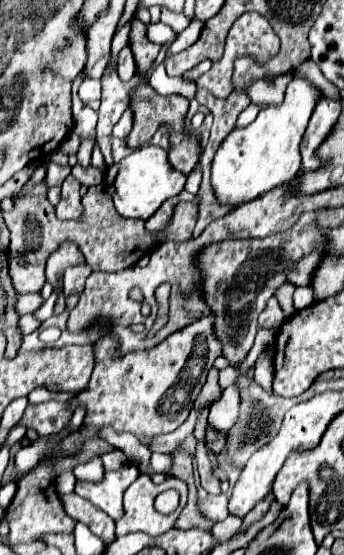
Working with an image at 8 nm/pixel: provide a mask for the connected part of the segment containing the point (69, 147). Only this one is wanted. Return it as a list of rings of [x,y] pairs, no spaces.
[[[71,131],[59,146],[59,149],[67,156],[76,154],[80,145],[80,138]]]

